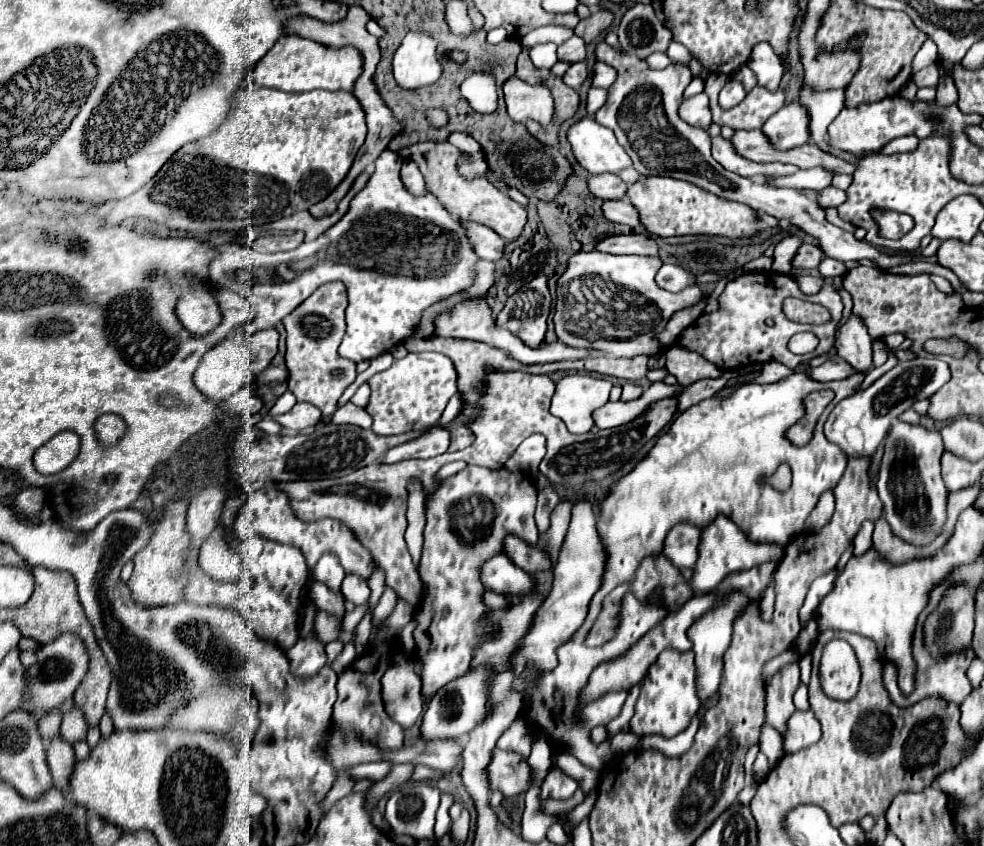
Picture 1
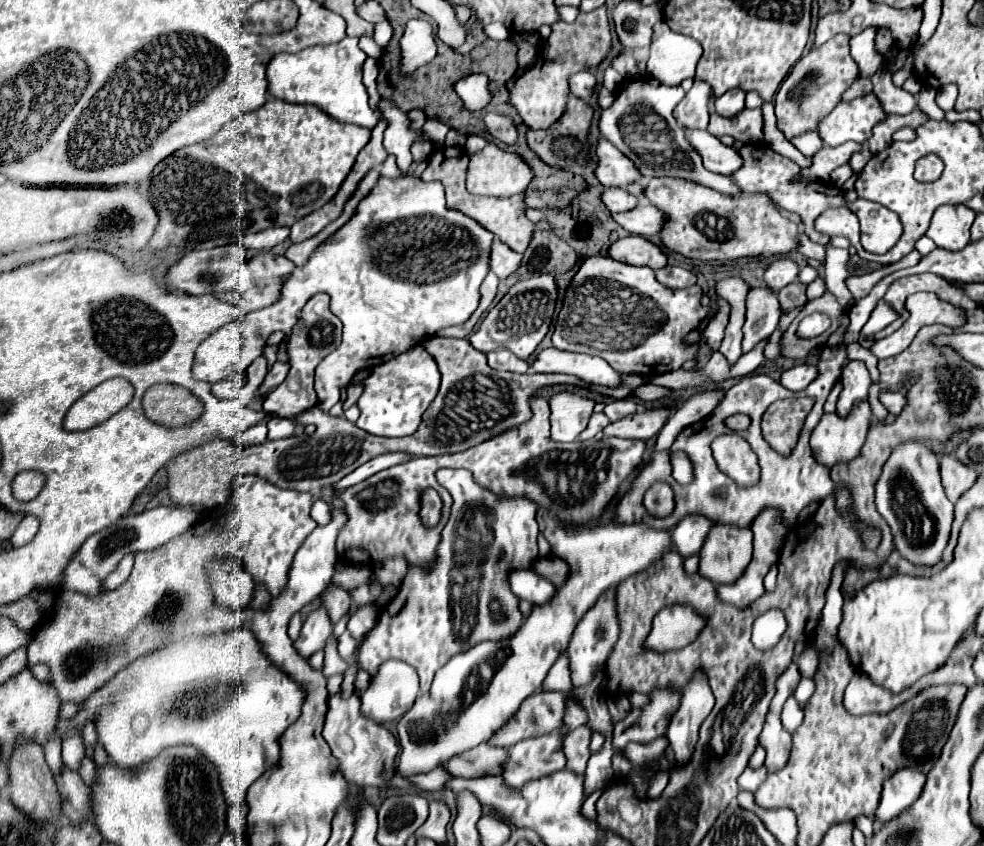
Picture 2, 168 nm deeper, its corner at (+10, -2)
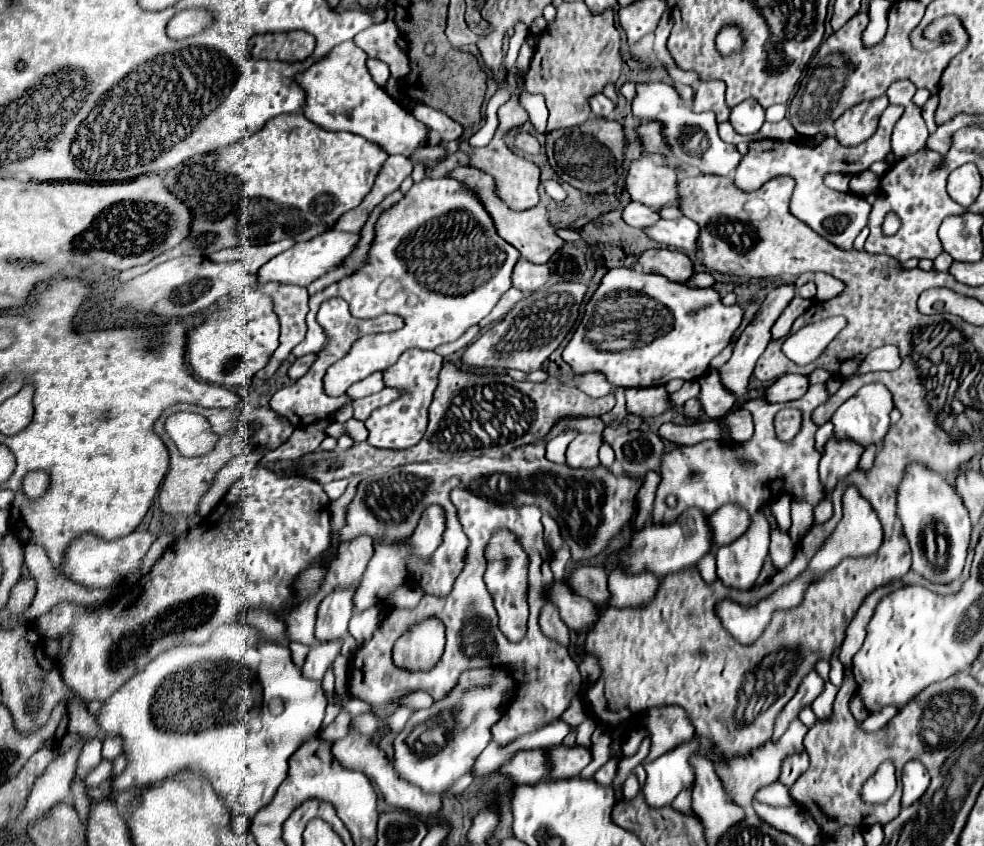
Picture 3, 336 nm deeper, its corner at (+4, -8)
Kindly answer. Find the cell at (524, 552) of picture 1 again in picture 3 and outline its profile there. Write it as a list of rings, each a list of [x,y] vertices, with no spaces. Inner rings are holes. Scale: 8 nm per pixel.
[[[577,566],[569,578],[565,580],[575,594],[591,600],[591,602],[603,602],[607,600],[607,574],[603,568],[597,566]]]

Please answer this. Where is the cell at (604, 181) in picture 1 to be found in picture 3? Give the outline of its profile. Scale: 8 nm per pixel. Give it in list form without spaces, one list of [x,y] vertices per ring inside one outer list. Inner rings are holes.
[[[629,202],[623,212],[621,212],[621,218],[629,224],[629,226],[635,226],[635,228],[647,228],[651,224],[655,224],[659,220],[659,214],[653,210],[653,208],[647,208],[639,202]]]

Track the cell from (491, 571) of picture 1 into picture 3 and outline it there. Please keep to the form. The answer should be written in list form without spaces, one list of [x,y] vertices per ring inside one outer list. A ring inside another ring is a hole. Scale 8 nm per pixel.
[[[551,582],[551,590],[547,590],[547,602],[557,606],[561,620],[569,626],[569,630],[579,630],[583,626],[593,628],[599,618],[595,604],[573,594],[565,582]]]

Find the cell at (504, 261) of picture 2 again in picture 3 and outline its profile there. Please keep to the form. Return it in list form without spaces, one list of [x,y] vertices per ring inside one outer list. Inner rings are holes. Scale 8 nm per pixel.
[[[519,258],[513,270],[513,286],[519,288],[521,292],[533,292],[541,288],[549,278],[549,268],[539,266],[533,262],[527,262],[525,258]]]

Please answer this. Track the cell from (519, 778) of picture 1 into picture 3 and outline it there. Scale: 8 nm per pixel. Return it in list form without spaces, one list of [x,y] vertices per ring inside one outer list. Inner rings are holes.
[[[555,746],[549,748],[551,774],[549,778],[573,778],[579,776],[581,770],[591,762],[591,752],[581,746]]]

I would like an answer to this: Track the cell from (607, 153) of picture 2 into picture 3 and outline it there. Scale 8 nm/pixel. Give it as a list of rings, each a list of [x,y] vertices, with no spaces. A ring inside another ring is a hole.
[[[643,154],[629,164],[625,190],[629,192],[631,200],[659,210],[669,204],[677,206],[679,196],[675,190],[675,182],[677,182],[675,168]]]

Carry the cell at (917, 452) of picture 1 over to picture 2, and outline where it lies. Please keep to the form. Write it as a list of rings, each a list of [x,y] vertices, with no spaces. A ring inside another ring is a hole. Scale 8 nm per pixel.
[[[923,442],[899,444],[883,466],[875,490],[877,512],[891,526],[895,548],[915,566],[933,566],[949,542],[953,524],[953,502],[943,492],[939,476],[939,456]]]

